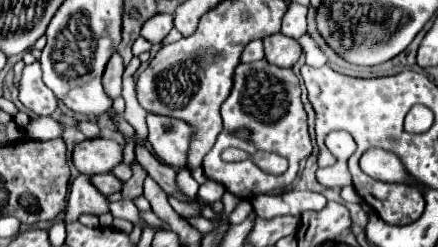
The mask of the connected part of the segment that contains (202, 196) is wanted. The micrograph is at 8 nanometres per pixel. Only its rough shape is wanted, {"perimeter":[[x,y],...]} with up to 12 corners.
{"perimeter":[[206,181],[198,189],[200,201],[220,201],[224,187]]}

